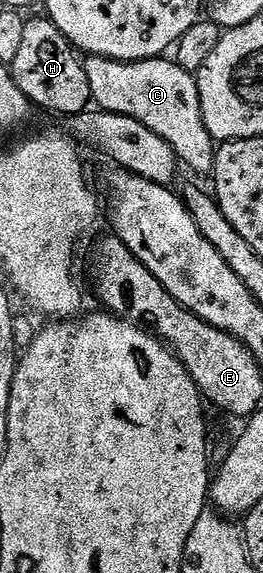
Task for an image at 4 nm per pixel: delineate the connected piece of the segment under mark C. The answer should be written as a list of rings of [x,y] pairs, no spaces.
[[[86,56],[84,67],[91,101],[101,111],[134,118],[172,146],[185,167],[187,164],[194,172],[213,173],[216,141],[204,126],[195,73],[181,68],[173,58],[124,61]]]

